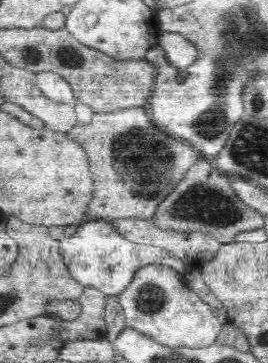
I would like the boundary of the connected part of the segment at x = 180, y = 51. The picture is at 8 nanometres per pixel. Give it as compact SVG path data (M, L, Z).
M164 31L159 37L159 46L166 52L168 63L182 70L193 65L200 57L200 51L178 33Z

